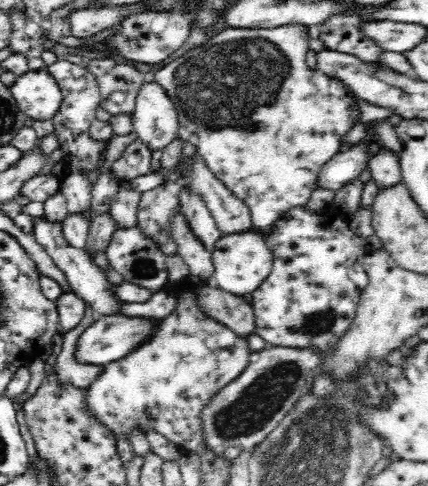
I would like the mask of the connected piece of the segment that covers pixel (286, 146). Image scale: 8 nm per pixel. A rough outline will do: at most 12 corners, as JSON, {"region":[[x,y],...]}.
{"region":[[307,26],[227,27],[154,72],[263,234],[359,117]]}

